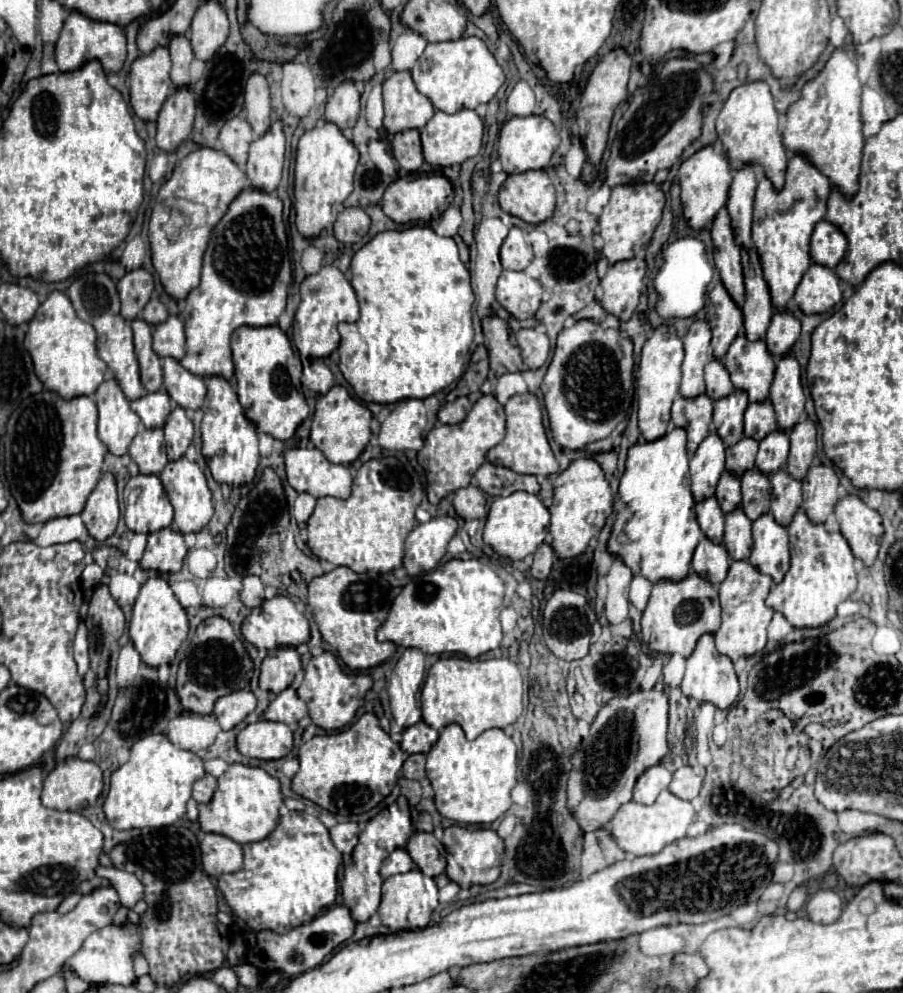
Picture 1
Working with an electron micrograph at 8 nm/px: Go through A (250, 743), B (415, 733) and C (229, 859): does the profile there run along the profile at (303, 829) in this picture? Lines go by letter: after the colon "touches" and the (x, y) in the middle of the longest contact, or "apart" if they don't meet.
A: apart
B: apart
C: touches (236, 871)

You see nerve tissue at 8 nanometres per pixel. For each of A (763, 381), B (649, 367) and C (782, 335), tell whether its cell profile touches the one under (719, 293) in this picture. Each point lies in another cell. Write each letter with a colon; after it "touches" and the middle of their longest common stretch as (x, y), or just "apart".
A: touches (730, 345)
B: apart
C: apart

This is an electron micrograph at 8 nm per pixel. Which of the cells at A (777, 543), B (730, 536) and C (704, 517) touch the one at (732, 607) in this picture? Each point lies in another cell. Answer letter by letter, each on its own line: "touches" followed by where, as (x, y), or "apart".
A: touches (760, 571)
B: touches (739, 559)
C: apart

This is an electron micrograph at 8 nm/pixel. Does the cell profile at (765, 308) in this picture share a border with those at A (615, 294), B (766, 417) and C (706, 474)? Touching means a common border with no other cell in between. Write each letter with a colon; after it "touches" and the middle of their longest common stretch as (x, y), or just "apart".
A: apart
B: apart
C: apart

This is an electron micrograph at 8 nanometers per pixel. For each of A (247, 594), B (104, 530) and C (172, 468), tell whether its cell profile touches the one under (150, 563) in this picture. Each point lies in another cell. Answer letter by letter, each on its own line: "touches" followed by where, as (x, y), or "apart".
A: apart
B: apart
C: touches (177, 530)

